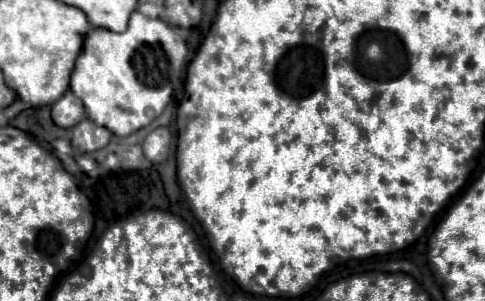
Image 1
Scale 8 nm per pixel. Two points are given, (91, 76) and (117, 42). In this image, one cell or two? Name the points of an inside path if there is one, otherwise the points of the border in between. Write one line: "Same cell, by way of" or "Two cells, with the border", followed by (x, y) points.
Same cell, by way of (102, 70)

